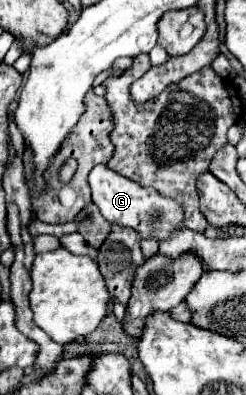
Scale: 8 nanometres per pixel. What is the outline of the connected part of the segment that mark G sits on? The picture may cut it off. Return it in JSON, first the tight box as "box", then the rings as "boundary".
{"box":[89,165,183,241],"boundary":[[[107,165],[93,167],[93,171],[89,173],[89,185],[91,185],[93,203],[99,207],[99,211],[105,215],[107,221],[119,223],[125,227],[133,227],[141,237],[149,237],[153,233],[157,237],[157,241],[163,241],[173,227],[183,225],[181,223],[183,211],[173,199],[159,195],[151,187],[141,187],[139,183],[135,183],[123,175],[117,175]]]}

